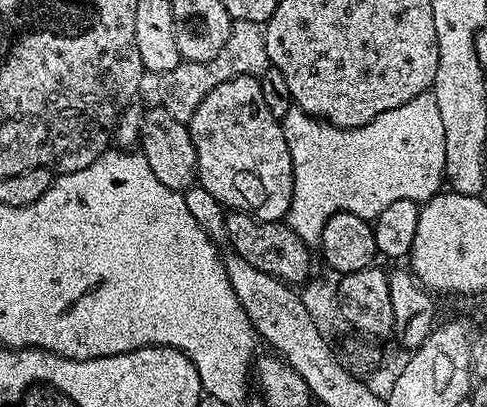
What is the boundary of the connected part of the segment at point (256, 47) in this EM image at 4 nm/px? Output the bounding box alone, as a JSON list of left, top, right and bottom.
[159,21,270,123]

